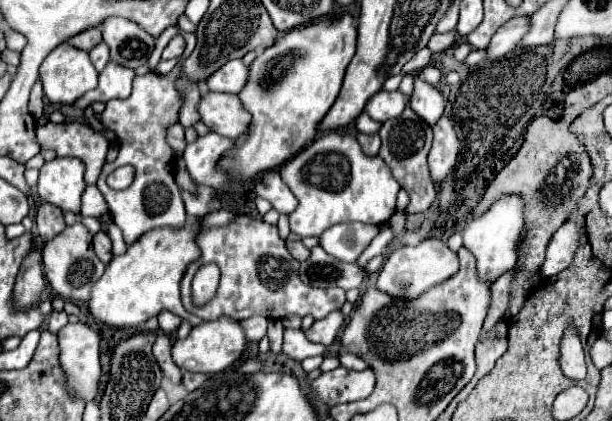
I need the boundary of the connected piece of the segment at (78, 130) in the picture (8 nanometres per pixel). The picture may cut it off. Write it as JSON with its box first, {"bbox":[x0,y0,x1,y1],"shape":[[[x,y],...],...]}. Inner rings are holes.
{"bbox":[37,121,109,185],"shape":[[[67,121],[61,125],[47,123],[37,125],[37,139],[41,149],[53,149],[57,155],[73,155],[79,157],[85,165],[85,181],[87,185],[95,185],[105,165],[105,155],[109,149],[109,141],[97,133],[89,123],[83,121]]]}

